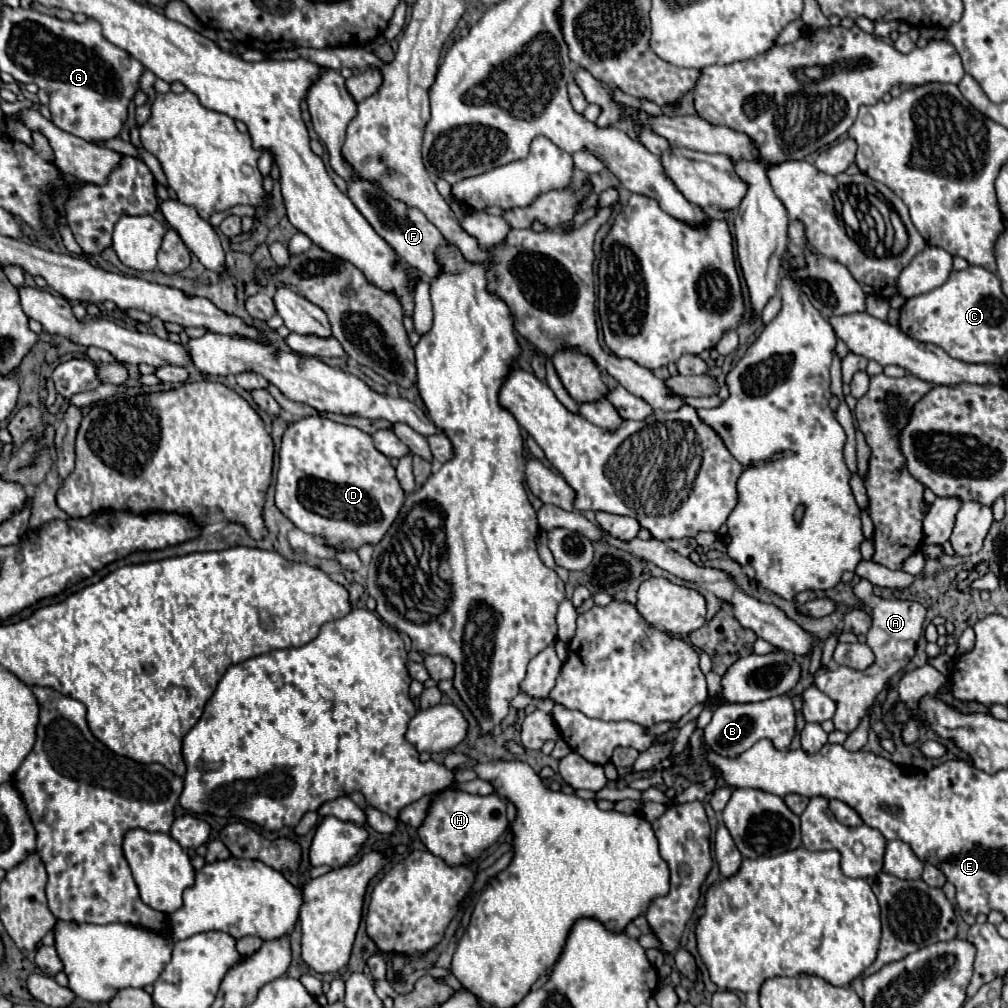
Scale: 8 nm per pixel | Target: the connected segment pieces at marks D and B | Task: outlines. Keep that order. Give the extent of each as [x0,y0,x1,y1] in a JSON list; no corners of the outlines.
[[275,416,405,552],[705,696,795,756]]

